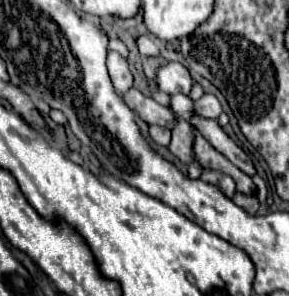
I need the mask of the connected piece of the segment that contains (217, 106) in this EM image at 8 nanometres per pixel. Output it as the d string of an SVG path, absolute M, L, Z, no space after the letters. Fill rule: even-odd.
M204 94L194 102L196 113L204 118L217 119L222 113L222 106L212 94Z

